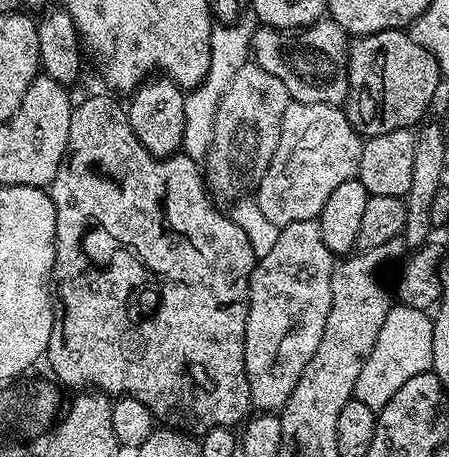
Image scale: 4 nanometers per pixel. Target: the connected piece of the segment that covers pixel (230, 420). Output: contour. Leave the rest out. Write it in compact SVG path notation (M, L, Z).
M105 94L90 95L82 104L74 107L72 125L68 125L66 156L48 188L50 200L54 202L56 209L52 291L57 302L54 303L52 337L48 341L44 363L50 366L51 373L55 375L53 378L63 388L66 386L74 387L73 389L97 389L111 397L135 399L148 405L159 424L175 431L193 433L201 437L208 429L237 428L252 411L248 373L244 369L244 337L250 308L250 275L256 262L252 245L248 245L244 229L233 223L225 210L217 211L214 208L215 200L208 190L199 160L185 153L170 155L167 159L158 159L148 153L148 149L140 145L136 133L132 133L127 108L123 104L121 107L114 100L117 98L113 94Z

